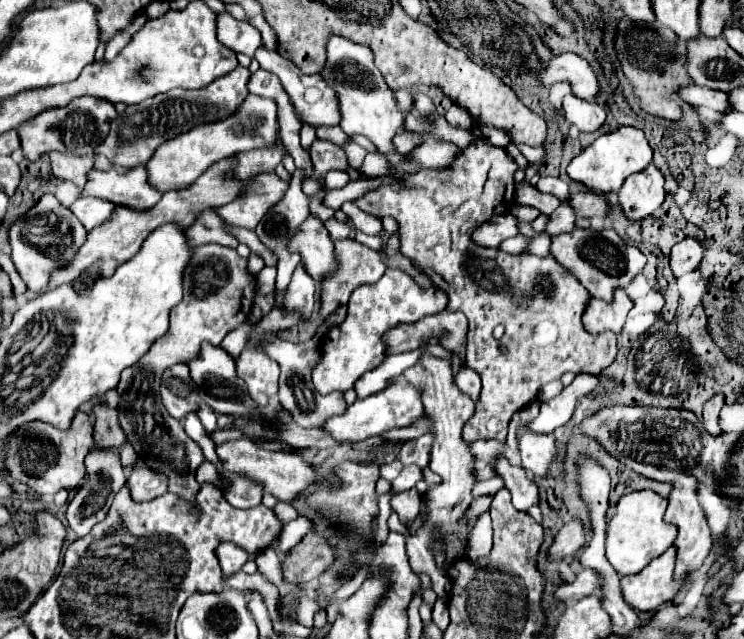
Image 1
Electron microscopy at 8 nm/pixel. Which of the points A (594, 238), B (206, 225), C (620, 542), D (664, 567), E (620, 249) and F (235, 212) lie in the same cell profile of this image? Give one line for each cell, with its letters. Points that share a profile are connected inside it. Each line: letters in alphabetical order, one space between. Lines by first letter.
A E
B
C
D
F

